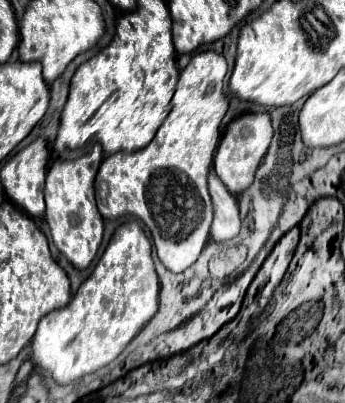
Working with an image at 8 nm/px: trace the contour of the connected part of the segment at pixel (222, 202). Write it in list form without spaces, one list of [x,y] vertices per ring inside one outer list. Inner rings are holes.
[[[210,169],[208,175],[208,191],[212,197],[214,207],[214,221],[210,229],[210,239],[214,241],[228,241],[234,239],[240,231],[240,217],[238,217],[238,201],[236,197],[222,185],[216,171]]]

